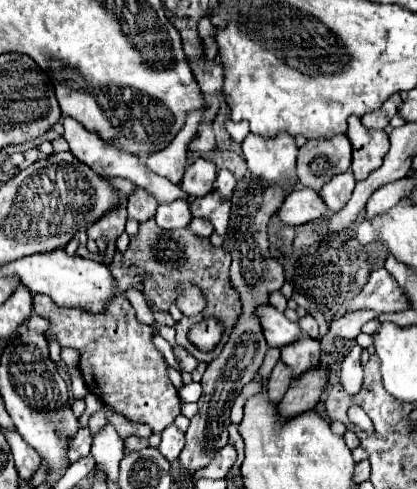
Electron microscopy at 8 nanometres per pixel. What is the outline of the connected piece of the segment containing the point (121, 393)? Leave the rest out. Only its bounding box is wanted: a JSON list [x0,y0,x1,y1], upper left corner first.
[34,293,180,433]

